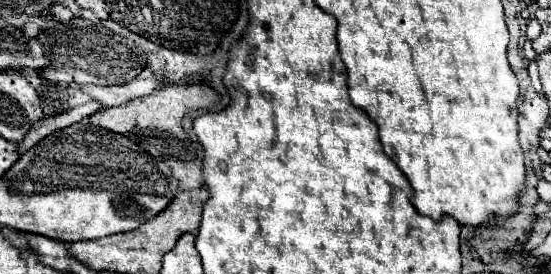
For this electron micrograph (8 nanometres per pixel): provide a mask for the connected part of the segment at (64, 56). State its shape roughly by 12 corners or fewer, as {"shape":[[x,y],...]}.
{"shape":[[71,19],[43,29],[63,85],[123,85],[145,69],[133,31]]}

